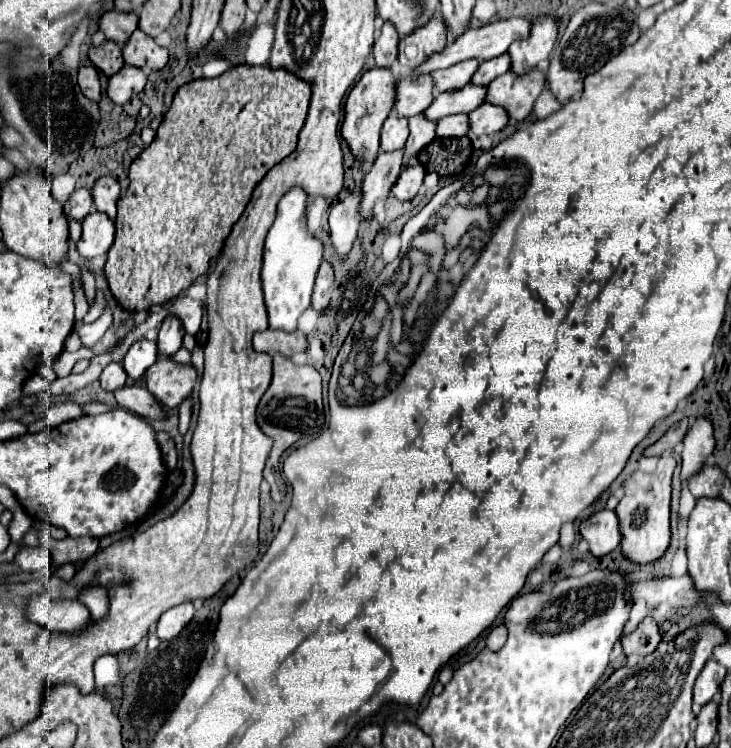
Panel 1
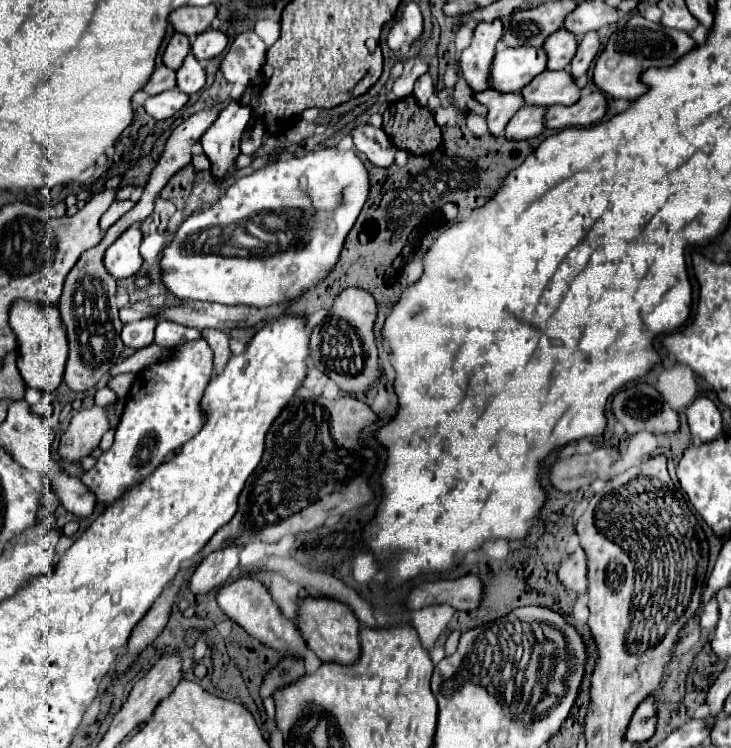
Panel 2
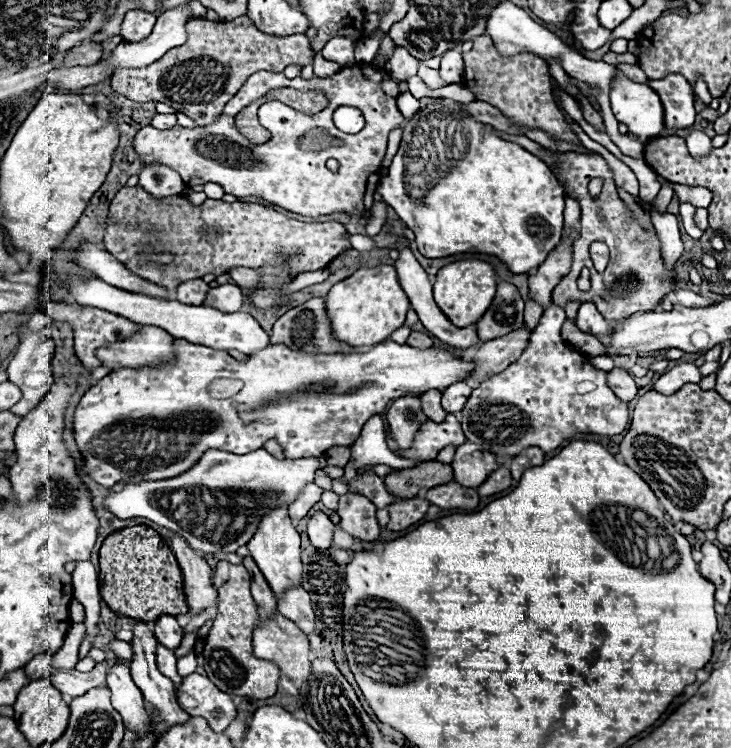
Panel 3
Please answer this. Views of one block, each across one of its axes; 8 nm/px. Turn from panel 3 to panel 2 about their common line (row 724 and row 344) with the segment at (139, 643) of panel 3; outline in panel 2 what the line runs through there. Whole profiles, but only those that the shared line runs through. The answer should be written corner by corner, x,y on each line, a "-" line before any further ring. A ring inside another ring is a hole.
162,320
156,326
154,342
158,346
162,346
162,348
174,348
178,344
184,344
184,342
190,342
190,340
198,340
198,338
202,338
200,330
188,328
188,326
170,322
170,320

